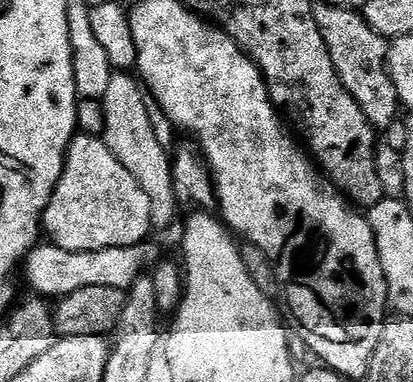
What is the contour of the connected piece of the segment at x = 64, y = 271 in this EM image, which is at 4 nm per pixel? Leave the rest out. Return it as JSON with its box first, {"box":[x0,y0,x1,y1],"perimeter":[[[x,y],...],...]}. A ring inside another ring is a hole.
{"box":[22,242,161,298],"perimeter":[[[44,242],[28,253],[22,264],[22,273],[28,279],[29,286],[36,291],[33,293],[40,298],[69,296],[74,294],[74,290],[82,290],[82,286],[114,286],[127,290],[137,277],[145,275],[149,266],[161,259],[159,246],[152,243],[89,252],[67,252],[56,244]]]}

